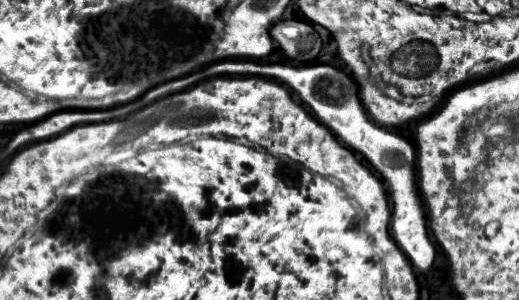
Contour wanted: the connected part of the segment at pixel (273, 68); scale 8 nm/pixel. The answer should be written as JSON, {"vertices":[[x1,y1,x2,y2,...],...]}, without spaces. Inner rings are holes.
{"vertices":[[238,59,238,61,218,61,218,63,212,63,212,65,196,71,196,73,190,73,190,75,166,81,162,85,156,85,150,91,146,91,140,99,136,99,132,103,126,103,126,105,120,105,120,107,112,107,112,109,104,109,104,111,60,111,60,113,54,113,48,119,42,119,40,123,30,125,30,143,52,139,52,137,68,131,70,127,76,127,76,125,82,125,82,123,100,123,100,121,110,121,110,119,122,119,122,117,126,117,126,115,130,115,130,113,134,113,134,111,154,103,160,97,178,93,178,91,182,91,182,89,186,89,190,85,196,85,196,83,200,83,200,81,204,81,208,77,216,77,216,75,260,75,260,77,276,79,282,85,290,87,292,91,296,91,300,95,300,99,306,105,310,105,312,115,322,125,326,125,350,149,360,151,362,155,366,155,366,159,374,165,374,169,386,179,388,187,390,187,392,203,394,203,394,207,392,207,392,233,394,233,394,241,406,253,406,257,412,261,412,265,416,269,420,269,420,271,430,269,430,265,434,261,434,245,428,239,424,207,422,207,422,199,420,199,420,193,418,193,418,187,416,187,416,167,414,167,416,165,416,151,414,151,414,147,404,137,400,137,396,133,390,133,388,129,384,129,384,127,380,127,380,125,370,121,370,117,366,115,366,111,364,111,364,107,360,103,356,81,348,73,344,73,342,69,336,69,332,65,300,65,300,67,294,67,294,65,280,65,280,63,256,63,256,61,244,61,244,59],[324,79,342,85,344,95,342,95,340,103,332,103,332,99,324,99,322,95,318,95,318,91,316,91,318,85,316,83,324,81]]}

